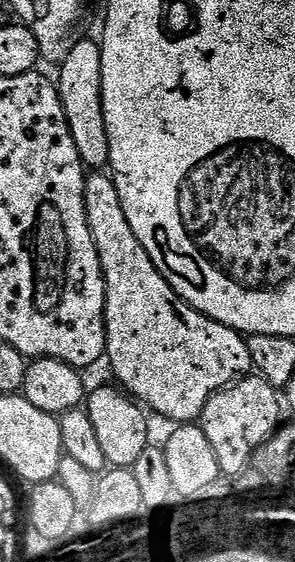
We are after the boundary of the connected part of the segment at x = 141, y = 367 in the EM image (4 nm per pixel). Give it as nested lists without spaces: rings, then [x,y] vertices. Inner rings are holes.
[[[96,170],[85,179],[84,205],[90,234],[94,238],[100,269],[104,275],[106,364],[108,360],[113,374],[116,375],[115,383],[133,400],[149,409],[152,407],[158,415],[165,416],[168,420],[199,421],[206,402],[215,392],[222,391],[229,384],[235,384],[253,371],[247,339],[241,333],[206,318],[193,308],[185,307],[184,316],[180,313],[181,298],[166,282],[166,278],[162,278],[154,262],[150,262],[150,254],[146,254],[134,230],[130,230],[130,222],[126,222],[126,210],[122,210],[122,198],[118,198],[116,182],[111,175]]]

